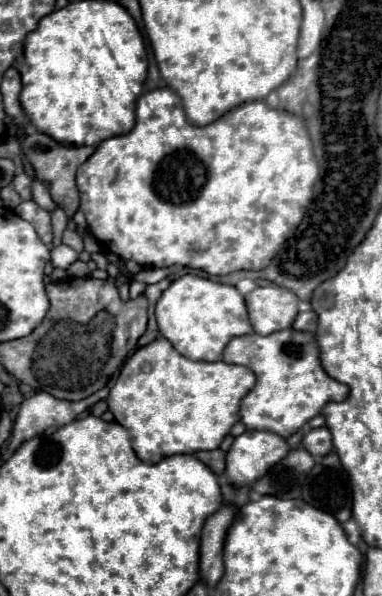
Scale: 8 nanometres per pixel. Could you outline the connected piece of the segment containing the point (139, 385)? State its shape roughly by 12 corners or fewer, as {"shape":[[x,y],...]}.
{"shape":[[161,337],[107,405],[137,457],[217,449],[255,375]]}

